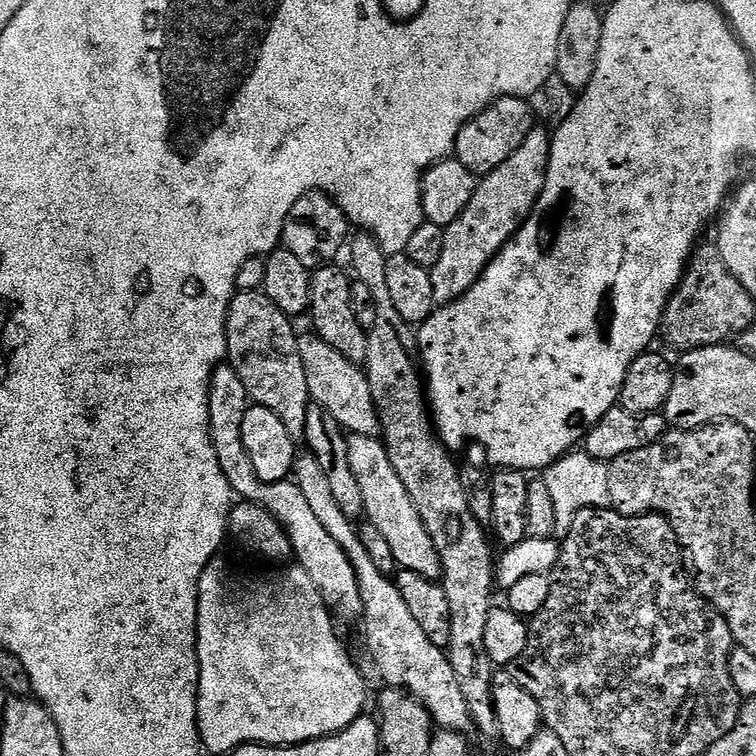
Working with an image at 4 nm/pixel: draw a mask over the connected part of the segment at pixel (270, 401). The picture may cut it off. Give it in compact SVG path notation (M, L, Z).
M237 291L228 307L226 318L226 342L228 343L227 363L242 378L248 391L248 399L253 405L270 410L282 418L282 426L292 435L293 440L303 441L306 430L306 410L310 403L308 387L306 386L306 370L302 370L302 354L298 332L292 329L293 321L263 291L244 292Z

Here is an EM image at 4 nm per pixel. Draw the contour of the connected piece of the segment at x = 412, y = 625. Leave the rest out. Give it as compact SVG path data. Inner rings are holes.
M309 452L297 455L293 464L294 482L302 490L305 499L317 515L318 522L327 530L330 538L346 552L348 560L355 568L358 578L359 598L362 599L361 625L364 624L364 636L370 656L379 676L387 687L397 688L414 697L431 714L435 725L465 734L473 731L472 715L466 698L455 677L454 668L447 653L430 642L423 633L422 626L412 617L402 599L395 581L378 570L370 559L370 554L363 548L359 529L349 517L342 513L342 508L331 493L330 482L319 466L318 460Z

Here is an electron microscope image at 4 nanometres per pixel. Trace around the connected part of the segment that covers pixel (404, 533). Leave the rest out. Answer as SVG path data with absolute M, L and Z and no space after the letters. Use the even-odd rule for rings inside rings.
M349 435L348 454L350 470L354 470L354 478L358 478L358 487L362 490L364 516L367 523L378 526L379 532L385 536L396 559L397 569L439 581L442 576L442 562L438 558L434 538L430 538L418 514L418 506L414 506L410 494L406 494L406 486L402 486L402 478L398 478L394 462L390 462L390 454L384 447L383 439Z

